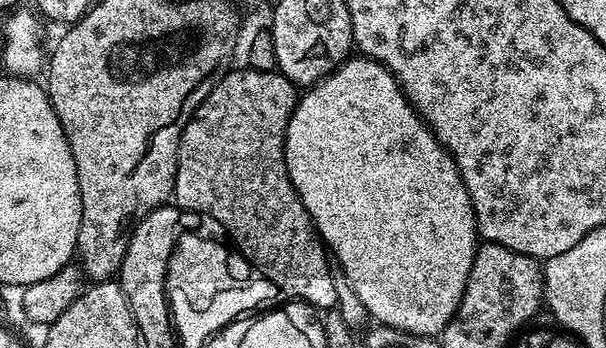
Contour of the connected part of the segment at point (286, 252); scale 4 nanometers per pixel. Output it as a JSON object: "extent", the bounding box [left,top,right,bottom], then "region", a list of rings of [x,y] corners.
{"extent":[174,68,336,312],"region":[[[241,68],[229,69],[221,78],[218,85],[206,96],[206,100],[202,100],[202,104],[194,113],[192,119],[186,124],[186,128],[180,137],[180,147],[178,148],[178,156],[176,157],[176,188],[174,191],[174,202],[181,211],[197,210],[200,214],[209,214],[226,233],[232,237],[231,245],[240,253],[247,262],[250,263],[255,270],[262,276],[266,276],[266,280],[270,280],[275,284],[277,291],[281,295],[286,294],[289,299],[300,299],[315,306],[317,311],[325,312],[336,306],[336,296],[334,283],[331,280],[330,268],[328,267],[328,259],[330,257],[325,245],[320,240],[320,233],[316,231],[316,225],[310,220],[310,216],[306,212],[306,208],[302,204],[302,200],[298,196],[298,192],[294,192],[294,184],[290,184],[290,176],[286,168],[286,160],[284,159],[284,137],[286,136],[286,128],[290,116],[294,112],[298,101],[298,90],[285,74],[281,74],[276,70],[249,70]]]}

